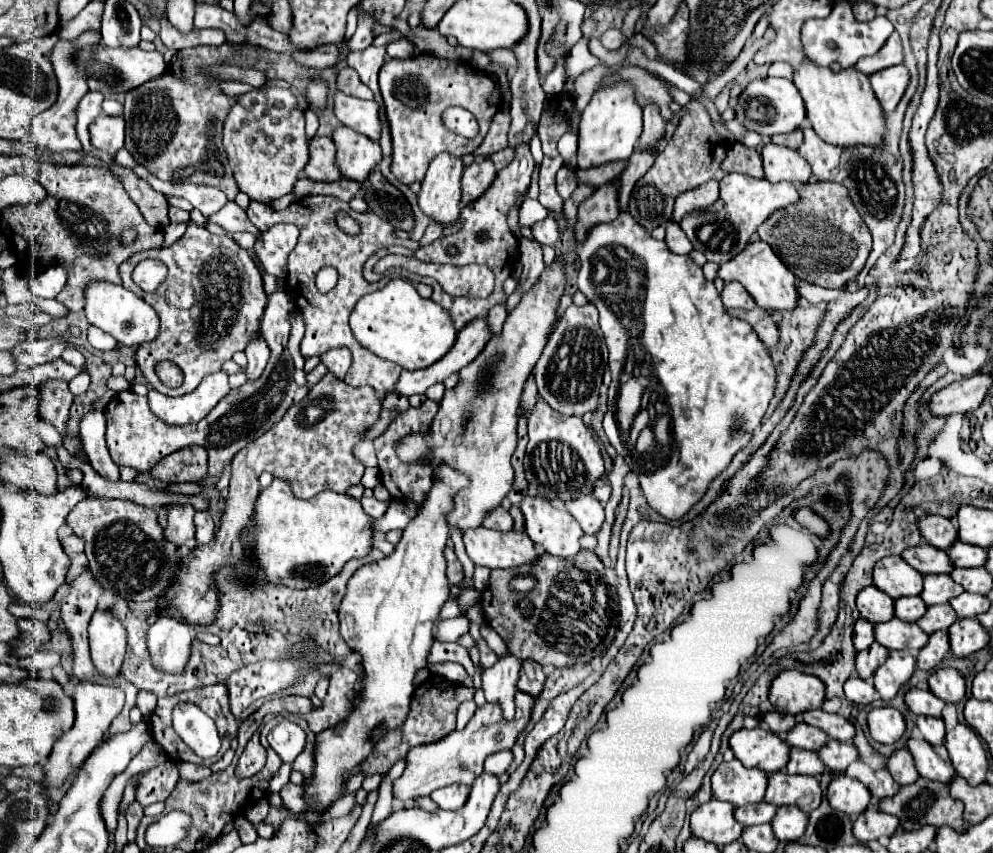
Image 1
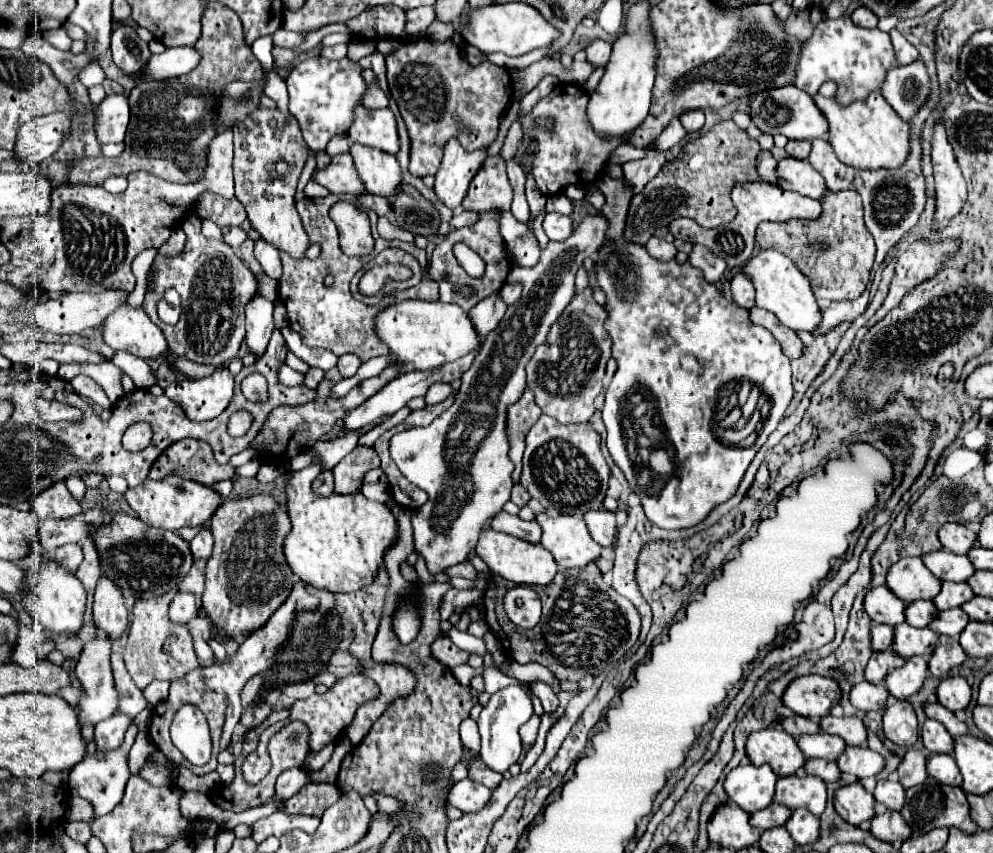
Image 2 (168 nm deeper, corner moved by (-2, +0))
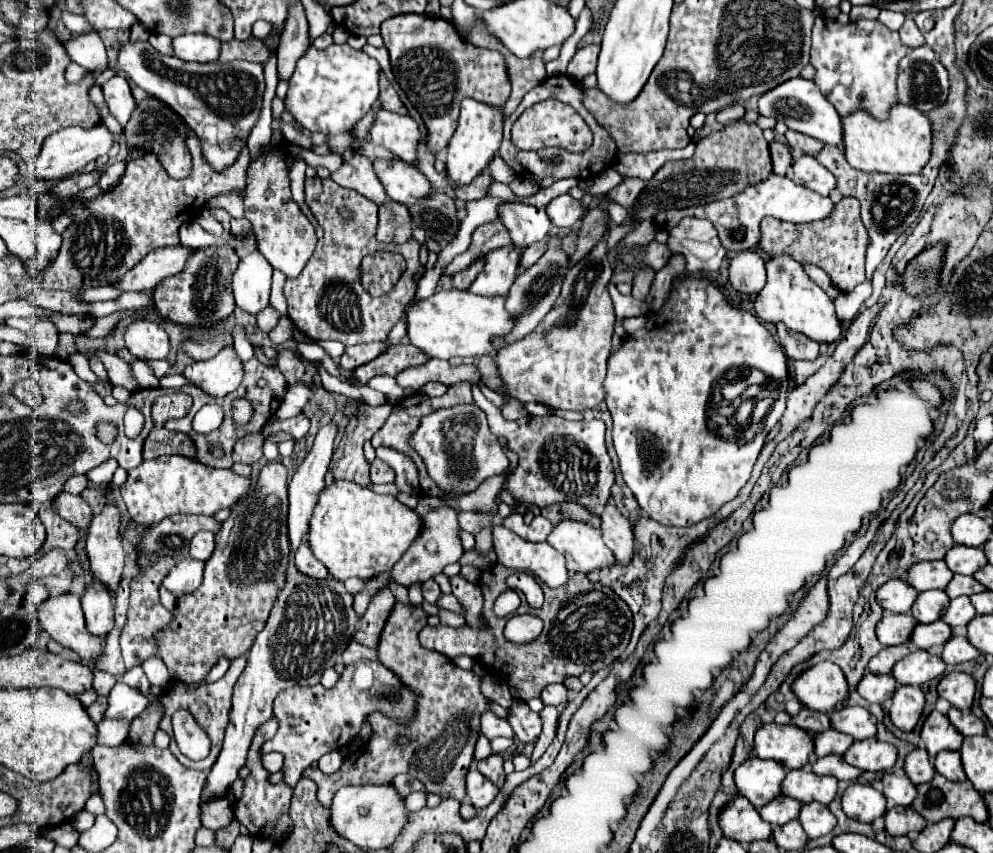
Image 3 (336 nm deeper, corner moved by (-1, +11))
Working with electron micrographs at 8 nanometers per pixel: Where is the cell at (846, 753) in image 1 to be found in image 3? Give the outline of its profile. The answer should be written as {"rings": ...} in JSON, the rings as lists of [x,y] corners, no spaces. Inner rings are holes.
{"rings":[[[878,739],[854,741],[852,747],[844,753],[846,763],[862,769],[862,771],[886,771],[894,767],[898,759],[898,749],[890,743],[882,743]]]}

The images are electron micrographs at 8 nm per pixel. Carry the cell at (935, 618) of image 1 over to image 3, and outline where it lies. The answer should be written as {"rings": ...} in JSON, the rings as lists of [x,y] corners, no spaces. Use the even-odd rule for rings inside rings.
{"rings":[[[962,595],[950,601],[950,607],[942,615],[942,621],[946,621],[952,629],[956,629],[956,627],[966,627],[974,617],[976,617],[974,605],[970,603],[968,597]]]}

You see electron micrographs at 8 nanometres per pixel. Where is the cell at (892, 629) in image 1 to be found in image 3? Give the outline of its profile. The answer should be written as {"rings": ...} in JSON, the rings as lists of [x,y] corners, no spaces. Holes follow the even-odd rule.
{"rings":[[[934,621],[928,625],[918,623],[912,631],[910,641],[916,643],[920,649],[930,649],[934,645],[944,645],[952,637],[952,627],[944,621]]]}

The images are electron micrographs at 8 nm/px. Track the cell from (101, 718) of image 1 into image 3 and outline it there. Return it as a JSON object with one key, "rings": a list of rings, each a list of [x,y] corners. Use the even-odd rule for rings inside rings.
{"rings":[[[88,585],[84,595],[80,597],[82,611],[86,617],[88,631],[98,637],[106,637],[114,627],[114,595],[104,589],[104,585]]]}

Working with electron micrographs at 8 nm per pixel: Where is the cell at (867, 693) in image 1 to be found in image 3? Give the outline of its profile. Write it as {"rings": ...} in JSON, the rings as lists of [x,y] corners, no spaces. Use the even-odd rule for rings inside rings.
{"rings":[[[870,671],[858,683],[858,693],[870,703],[884,703],[892,699],[894,689],[896,689],[896,679],[892,675],[874,675]]]}

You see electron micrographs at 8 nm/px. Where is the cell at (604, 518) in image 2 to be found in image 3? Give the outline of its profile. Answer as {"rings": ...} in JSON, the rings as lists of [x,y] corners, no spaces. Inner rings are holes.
{"rings":[[[606,505],[606,511],[600,515],[600,519],[602,519],[600,531],[604,543],[622,565],[628,565],[634,555],[632,523],[626,517],[622,517],[612,505]]]}

